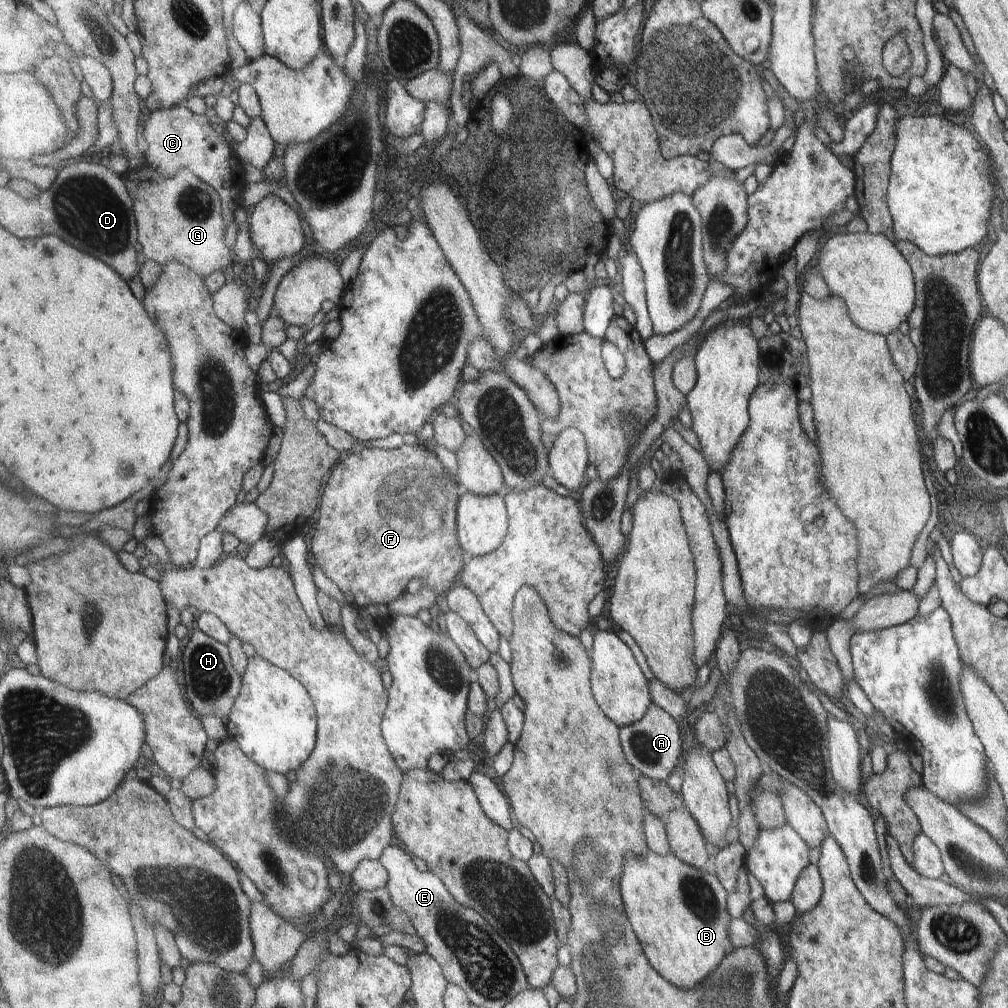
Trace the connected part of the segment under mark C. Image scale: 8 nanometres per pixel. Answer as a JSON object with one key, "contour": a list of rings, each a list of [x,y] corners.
{"contour":[[[188,106],[148,112],[144,128],[149,147],[146,151],[148,162],[162,169],[165,175],[173,177],[183,168],[192,169],[202,180],[208,181],[222,197],[225,219],[228,224],[234,220],[236,210],[242,206],[242,196],[247,187],[247,170],[231,143],[212,128],[206,115],[196,114]]]}

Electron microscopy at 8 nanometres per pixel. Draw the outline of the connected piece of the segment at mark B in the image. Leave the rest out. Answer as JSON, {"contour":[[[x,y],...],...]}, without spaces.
{"contour":[[[650,850],[644,857],[629,853],[623,872],[623,897],[627,911],[651,963],[672,984],[693,989],[715,971],[730,946],[730,916],[726,910],[726,890],[716,875],[694,868],[676,853],[667,855]]]}

